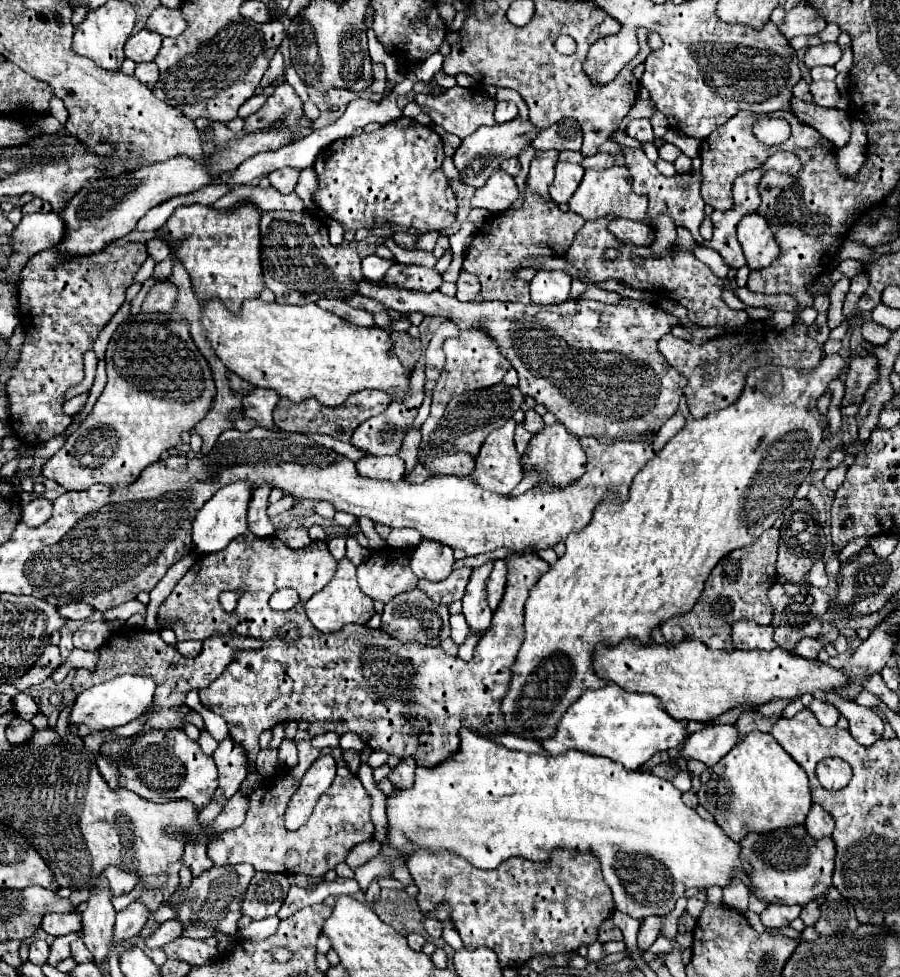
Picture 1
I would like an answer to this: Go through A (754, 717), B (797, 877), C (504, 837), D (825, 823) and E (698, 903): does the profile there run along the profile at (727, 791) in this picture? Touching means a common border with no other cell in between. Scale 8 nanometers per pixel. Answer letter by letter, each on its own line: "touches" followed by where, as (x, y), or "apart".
A: touches (754, 731)
B: touches (770, 831)
C: touches (724, 832)
D: touches (806, 814)
E: apart

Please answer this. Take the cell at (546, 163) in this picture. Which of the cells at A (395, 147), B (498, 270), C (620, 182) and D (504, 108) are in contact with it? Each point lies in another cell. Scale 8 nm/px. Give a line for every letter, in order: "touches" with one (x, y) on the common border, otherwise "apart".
A: apart
B: touches (535, 193)
C: apart
D: apart

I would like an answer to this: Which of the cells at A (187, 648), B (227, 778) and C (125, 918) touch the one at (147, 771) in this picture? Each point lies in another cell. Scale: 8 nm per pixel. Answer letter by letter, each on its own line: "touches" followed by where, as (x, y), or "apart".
A: apart
B: touches (216, 769)
C: apart

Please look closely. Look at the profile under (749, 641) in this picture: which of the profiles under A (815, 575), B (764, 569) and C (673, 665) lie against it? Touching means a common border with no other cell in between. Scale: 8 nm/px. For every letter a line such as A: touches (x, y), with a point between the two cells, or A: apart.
A: apart
B: touches (741, 619)
C: touches (755, 649)

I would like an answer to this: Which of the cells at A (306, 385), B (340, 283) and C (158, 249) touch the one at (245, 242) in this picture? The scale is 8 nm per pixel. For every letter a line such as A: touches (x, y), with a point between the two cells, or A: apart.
A: touches (226, 307)
B: touches (260, 251)
C: touches (166, 243)

